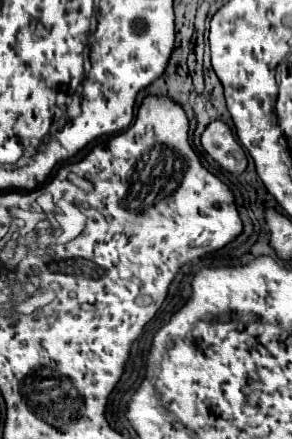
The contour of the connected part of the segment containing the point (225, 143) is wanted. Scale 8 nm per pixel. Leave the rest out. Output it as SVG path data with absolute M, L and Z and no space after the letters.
M212 121L200 135L202 149L208 159L216 161L224 171L240 175L246 169L246 153L234 139L230 127L222 121Z

